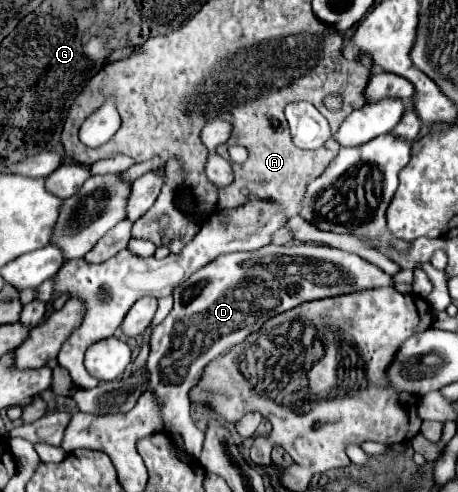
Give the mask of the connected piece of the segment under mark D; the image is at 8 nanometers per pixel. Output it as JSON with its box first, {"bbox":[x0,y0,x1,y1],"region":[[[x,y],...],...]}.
{"bbox":[146,244,394,458],"region":[[[270,244],[254,252],[220,254],[198,268],[174,288],[174,308],[152,332],[150,340],[146,370],[150,374],[150,392],[162,404],[160,416],[164,430],[168,434],[180,434],[186,452],[198,458],[204,432],[196,428],[190,418],[188,390],[198,382],[206,362],[214,360],[222,350],[246,340],[248,334],[258,330],[274,314],[286,312],[302,302],[386,286],[394,286],[392,276],[358,254],[314,244]]]}

